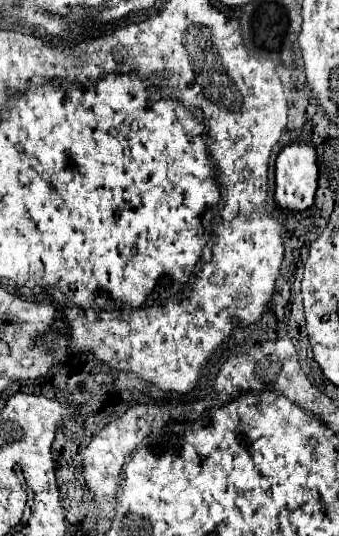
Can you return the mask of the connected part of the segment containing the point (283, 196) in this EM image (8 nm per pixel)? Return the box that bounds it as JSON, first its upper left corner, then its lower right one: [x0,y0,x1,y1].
[275,141,317,211]

